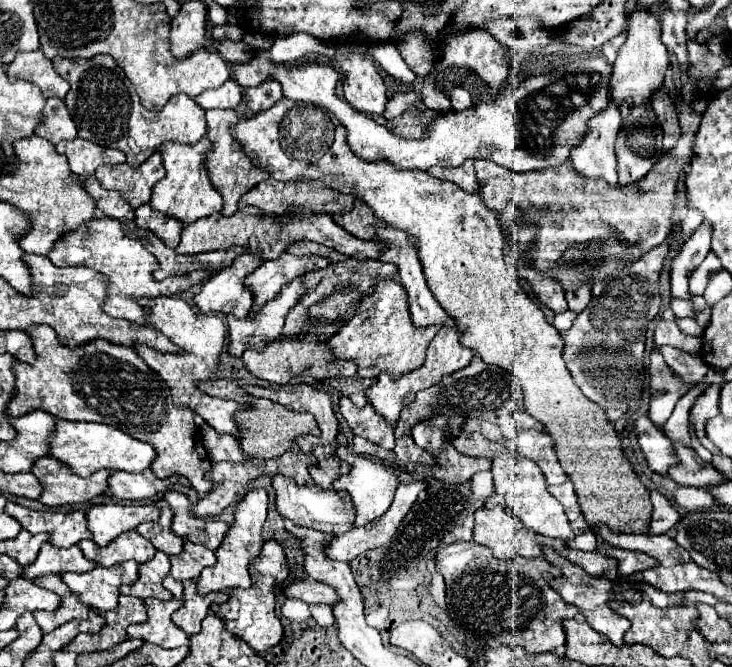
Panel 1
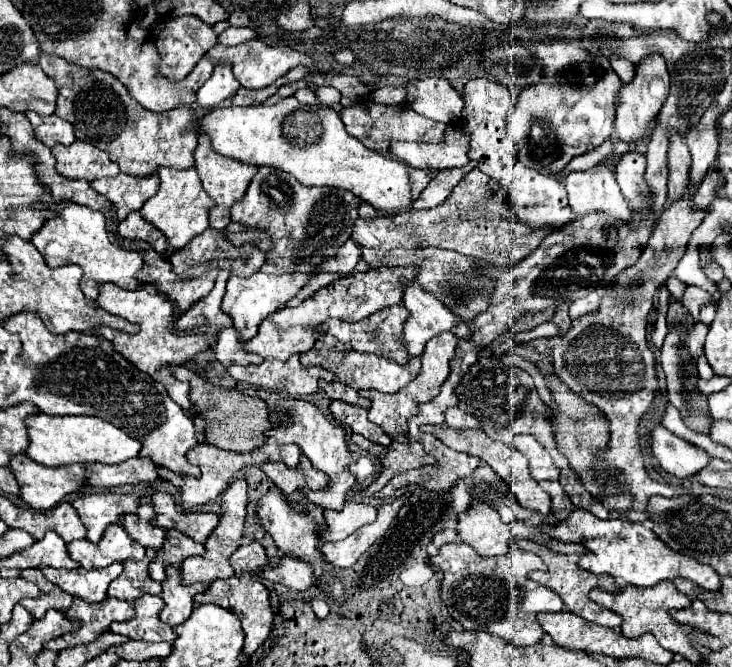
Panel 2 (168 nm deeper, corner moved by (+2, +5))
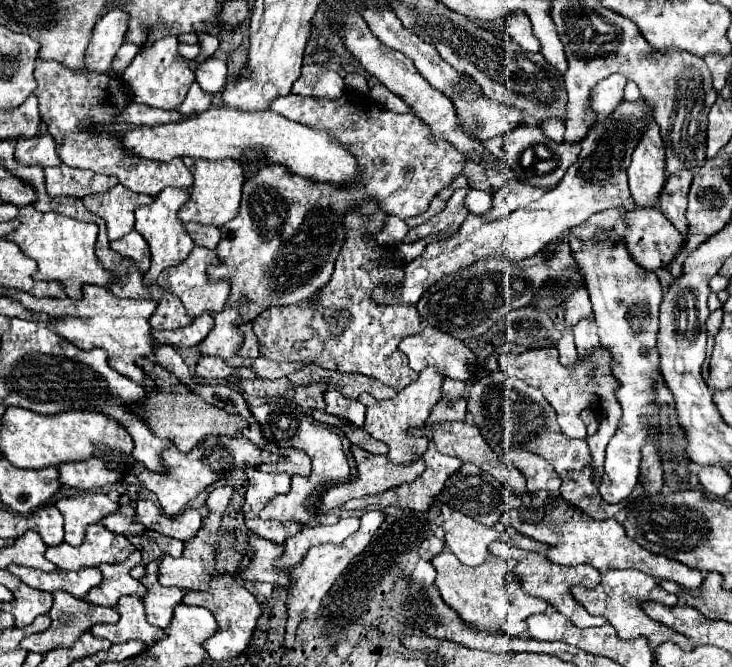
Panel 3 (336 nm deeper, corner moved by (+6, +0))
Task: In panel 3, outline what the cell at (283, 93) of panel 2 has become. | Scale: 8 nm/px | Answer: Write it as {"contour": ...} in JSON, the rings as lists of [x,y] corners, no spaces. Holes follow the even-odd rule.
{"contour":[[[347,91],[337,101],[313,99],[313,97],[301,97],[289,93],[285,97],[275,99],[271,103],[271,109],[291,121],[329,131],[339,143],[343,143],[357,157],[359,165],[363,165],[363,175],[359,185],[349,189],[339,189],[329,183],[313,183],[309,179],[289,175],[285,167],[263,167],[247,177],[243,185],[243,199],[239,213],[221,227],[221,241],[217,247],[217,255],[221,263],[209,267],[211,279],[229,279],[231,283],[229,303],[233,303],[237,295],[249,295],[253,307],[245,311],[245,323],[255,319],[267,307],[295,305],[311,297],[321,287],[325,287],[325,283],[329,283],[333,275],[335,259],[341,253],[343,241],[347,237],[345,215],[351,209],[363,205],[369,199],[375,199],[379,203],[379,209],[387,215],[397,215],[401,219],[419,215],[429,207],[429,199],[433,199],[433,195],[437,195],[437,191],[441,191],[445,183],[451,183],[465,167],[463,153],[457,151],[449,141],[437,139],[431,133],[429,125],[425,125],[419,117],[385,111],[383,107],[377,107],[377,103],[373,103],[369,97],[361,93]]]}

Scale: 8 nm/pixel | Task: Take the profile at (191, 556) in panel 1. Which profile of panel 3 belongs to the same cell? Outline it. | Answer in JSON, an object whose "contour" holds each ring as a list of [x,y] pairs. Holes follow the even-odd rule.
{"contour":[[[145,531],[145,535],[137,535],[137,537],[129,537],[129,541],[135,545],[135,549],[141,551],[143,561],[139,567],[135,567],[131,571],[133,579],[141,579],[145,575],[145,567],[149,561],[161,561],[163,555],[171,555],[171,557],[181,557],[183,555],[183,543],[173,539],[173,537],[165,537],[157,531]]]}

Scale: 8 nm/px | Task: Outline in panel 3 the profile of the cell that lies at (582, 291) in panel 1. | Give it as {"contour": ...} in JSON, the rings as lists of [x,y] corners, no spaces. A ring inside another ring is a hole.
{"contour":[[[591,313],[589,319],[587,319],[587,317],[581,319],[581,321],[573,327],[573,337],[575,337],[575,345],[577,345],[577,351],[581,353],[581,357],[589,355],[593,349],[599,347],[595,313]]]}

